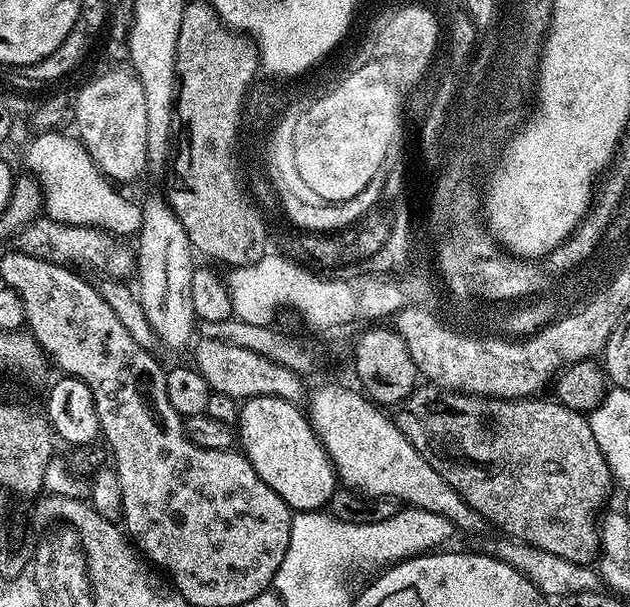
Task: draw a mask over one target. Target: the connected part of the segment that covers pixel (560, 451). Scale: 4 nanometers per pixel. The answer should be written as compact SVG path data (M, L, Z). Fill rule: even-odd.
M418 385L405 401L398 404L396 422L400 433L404 433L408 441L412 441L412 445L424 457L424 461L428 461L428 465L432 465L432 469L436 469L436 473L440 473L440 477L444 477L444 481L448 481L448 485L452 485L452 489L456 489L456 493L460 493L460 497L464 497L464 501L472 505L472 509L476 509L476 513L480 513L487 524L495 523L502 530L499 532L503 536L519 539L522 543L531 543L533 547L548 549L548 553L556 553L556 557L568 557L568 561L589 564L600 551L600 523L596 516L603 510L602 502L609 497L610 487L612 488L610 466L592 433L589 418L579 411L566 408L560 402L549 399L549 403L542 398L546 397L493 399L491 395L467 395L465 391L452 391L437 385Z

